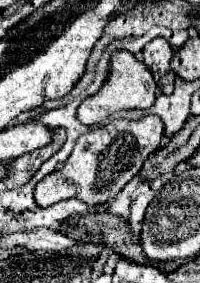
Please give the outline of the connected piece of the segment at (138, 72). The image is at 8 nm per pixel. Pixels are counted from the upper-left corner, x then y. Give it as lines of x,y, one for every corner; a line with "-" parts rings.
118,51
112,55
108,81
96,95
82,101
82,105
78,107
78,117
84,125
98,125
102,119
110,117
116,111
148,109
154,105
154,101
156,101
156,83
152,79
152,73
148,73
148,67
144,63
140,63
134,55
130,55
126,51

